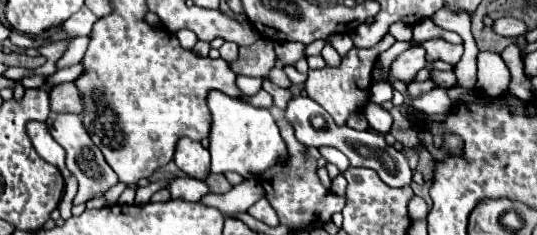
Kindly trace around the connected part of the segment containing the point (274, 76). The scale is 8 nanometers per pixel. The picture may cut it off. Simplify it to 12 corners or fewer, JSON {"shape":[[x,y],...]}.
{"shape":[[281,61],[267,75],[275,85],[289,88],[291,82],[283,73]]}

